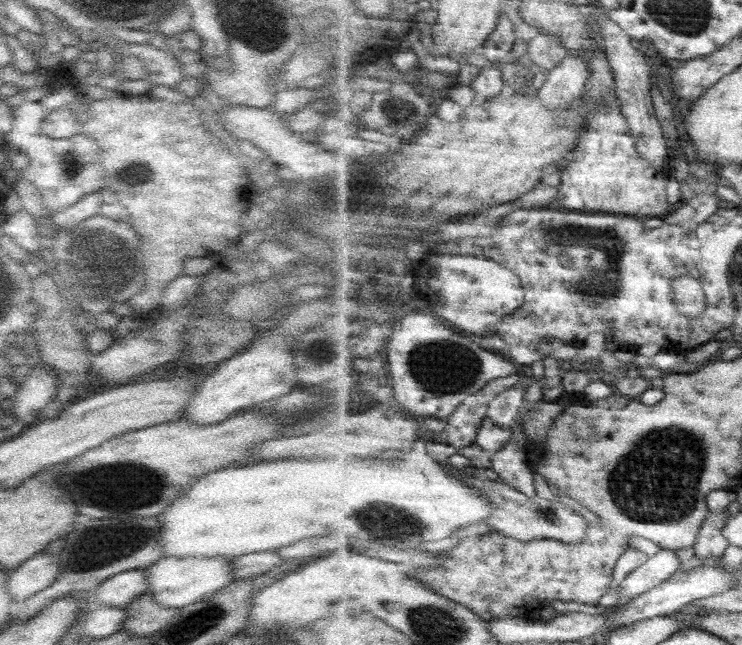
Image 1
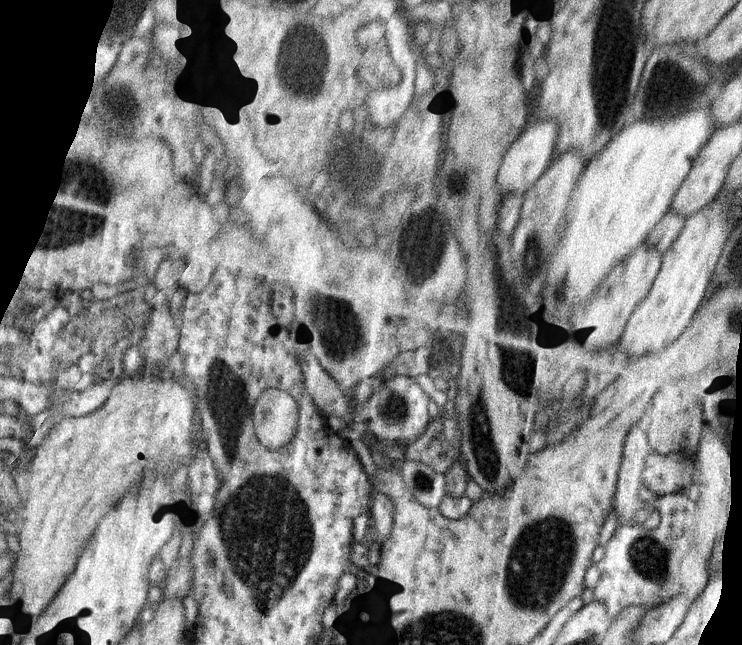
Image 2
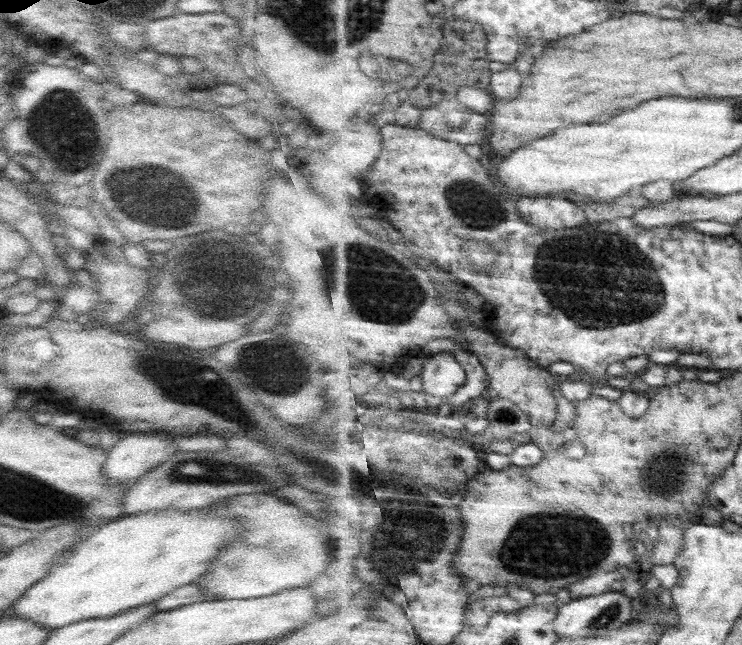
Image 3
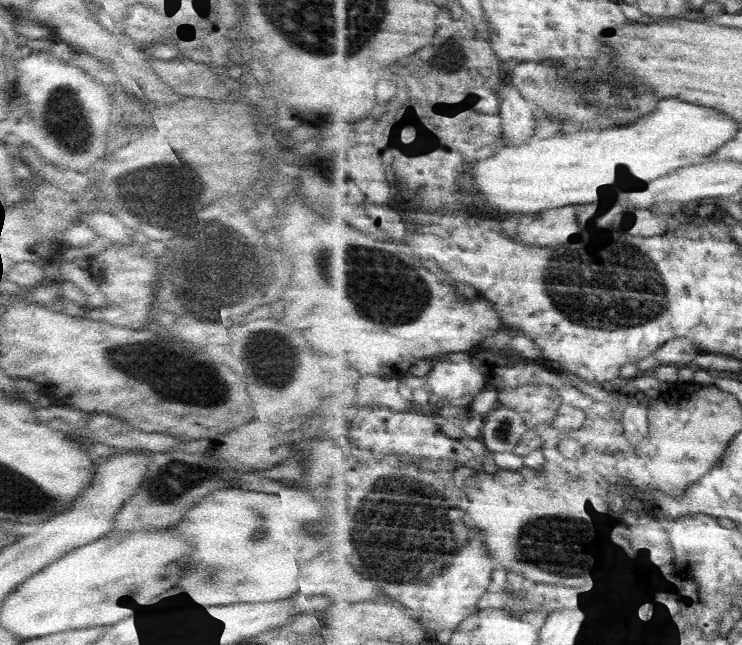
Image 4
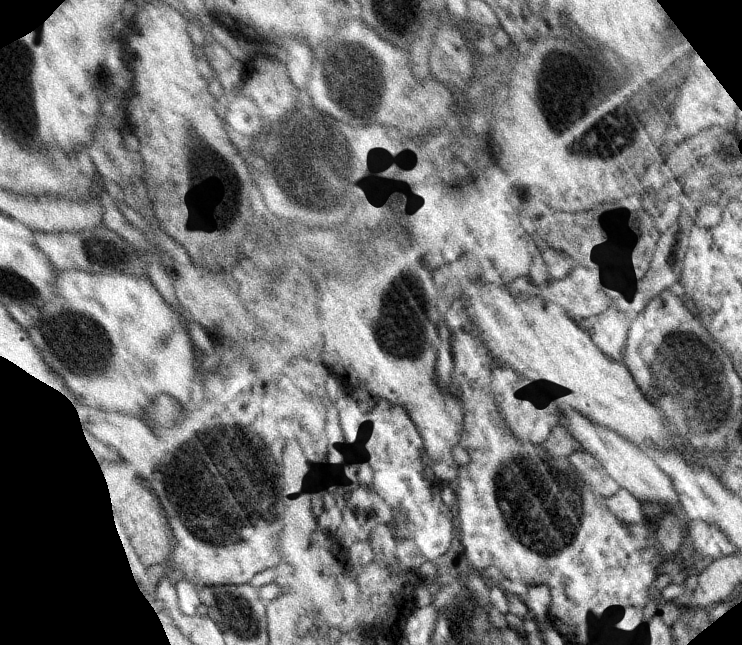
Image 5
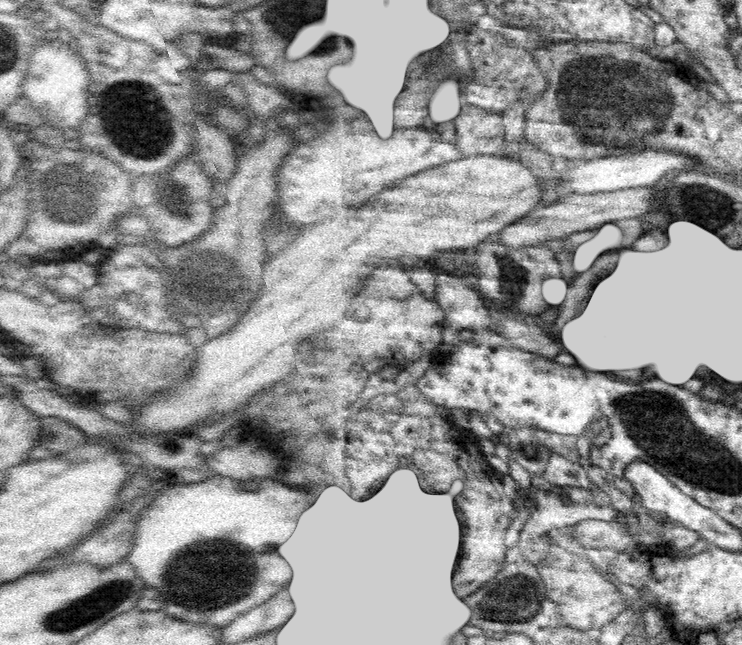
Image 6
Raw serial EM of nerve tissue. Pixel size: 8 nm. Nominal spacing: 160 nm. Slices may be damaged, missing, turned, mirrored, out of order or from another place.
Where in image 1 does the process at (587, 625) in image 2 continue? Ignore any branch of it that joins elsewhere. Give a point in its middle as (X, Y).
(659, 569)

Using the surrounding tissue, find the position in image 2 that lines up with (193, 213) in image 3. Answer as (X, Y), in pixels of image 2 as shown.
(311, 111)

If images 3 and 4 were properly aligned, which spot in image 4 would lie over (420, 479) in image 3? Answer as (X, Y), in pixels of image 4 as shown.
(419, 479)

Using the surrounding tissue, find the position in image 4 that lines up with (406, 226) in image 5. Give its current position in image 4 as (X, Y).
(313, 228)

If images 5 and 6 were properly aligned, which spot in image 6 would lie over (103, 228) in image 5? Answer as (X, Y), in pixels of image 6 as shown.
(135, 484)

